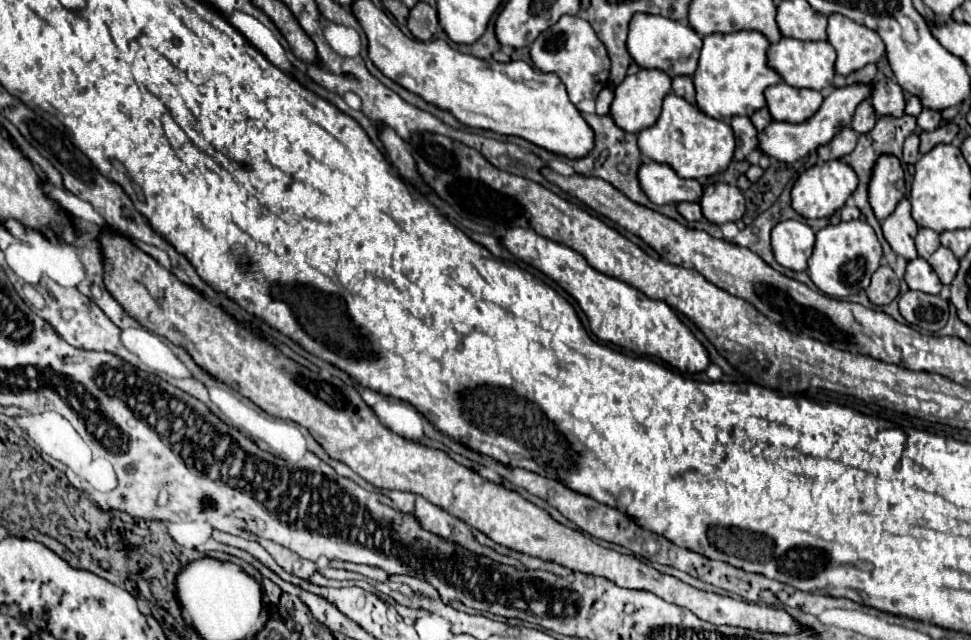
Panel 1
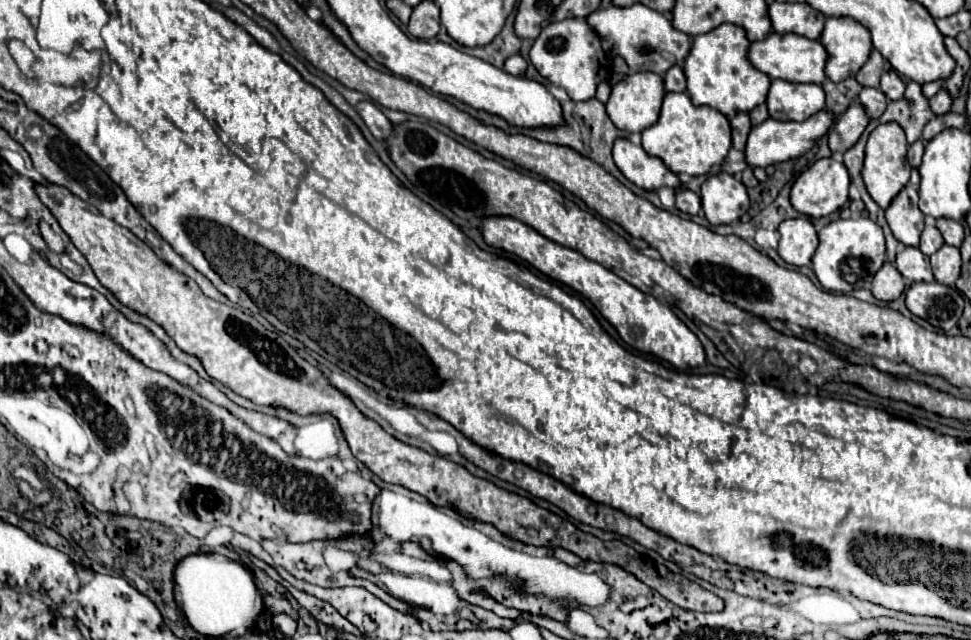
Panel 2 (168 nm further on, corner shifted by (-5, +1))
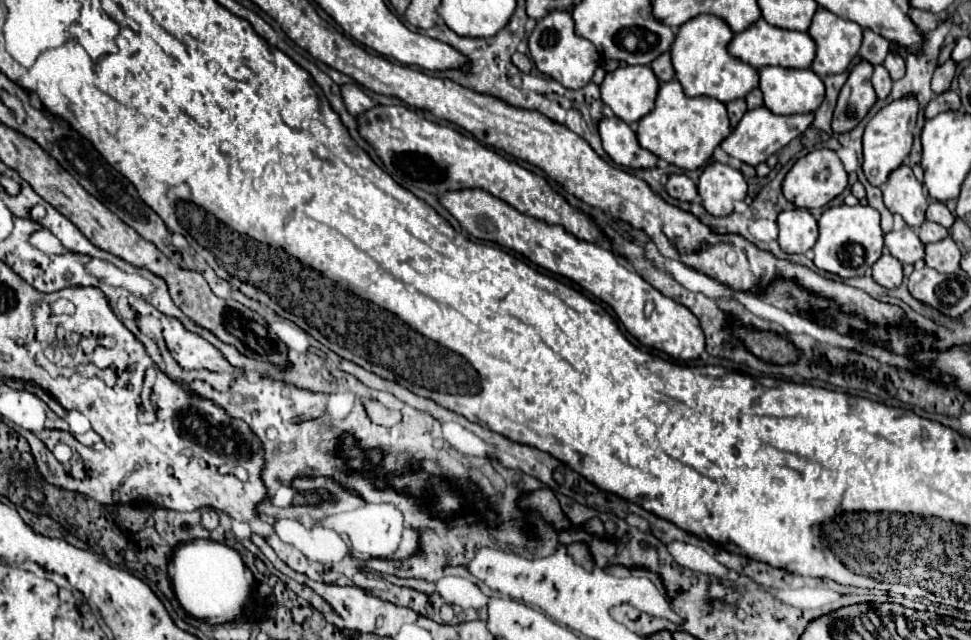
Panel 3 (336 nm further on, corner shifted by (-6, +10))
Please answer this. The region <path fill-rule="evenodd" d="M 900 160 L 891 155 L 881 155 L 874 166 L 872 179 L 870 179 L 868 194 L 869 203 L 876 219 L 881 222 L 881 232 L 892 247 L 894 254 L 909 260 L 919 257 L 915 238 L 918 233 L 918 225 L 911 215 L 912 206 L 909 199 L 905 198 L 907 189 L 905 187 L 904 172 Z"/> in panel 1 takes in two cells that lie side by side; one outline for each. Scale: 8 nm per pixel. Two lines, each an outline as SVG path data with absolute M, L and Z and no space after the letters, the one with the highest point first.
M881 155L870 179L869 203L876 219L885 221L894 213L900 200L905 198L904 172L900 160L891 155Z
M904 198L896 206L894 213L881 222L881 232L894 254L903 257L907 262L919 257L915 246L919 228L911 215L911 210L909 199Z

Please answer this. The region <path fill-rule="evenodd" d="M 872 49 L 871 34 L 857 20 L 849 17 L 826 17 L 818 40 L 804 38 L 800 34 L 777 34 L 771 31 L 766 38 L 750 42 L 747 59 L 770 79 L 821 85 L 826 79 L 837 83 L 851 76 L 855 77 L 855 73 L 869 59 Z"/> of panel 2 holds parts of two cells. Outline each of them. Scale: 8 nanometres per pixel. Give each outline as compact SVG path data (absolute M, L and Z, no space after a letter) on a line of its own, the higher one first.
M826 17L818 40L827 52L826 79L836 83L855 77L874 49L869 31L849 17Z
M771 31L762 40L750 42L747 59L759 72L767 74L770 79L781 79L793 83L813 83L821 85L825 76L827 52L819 40L804 38L800 34L777 34Z

